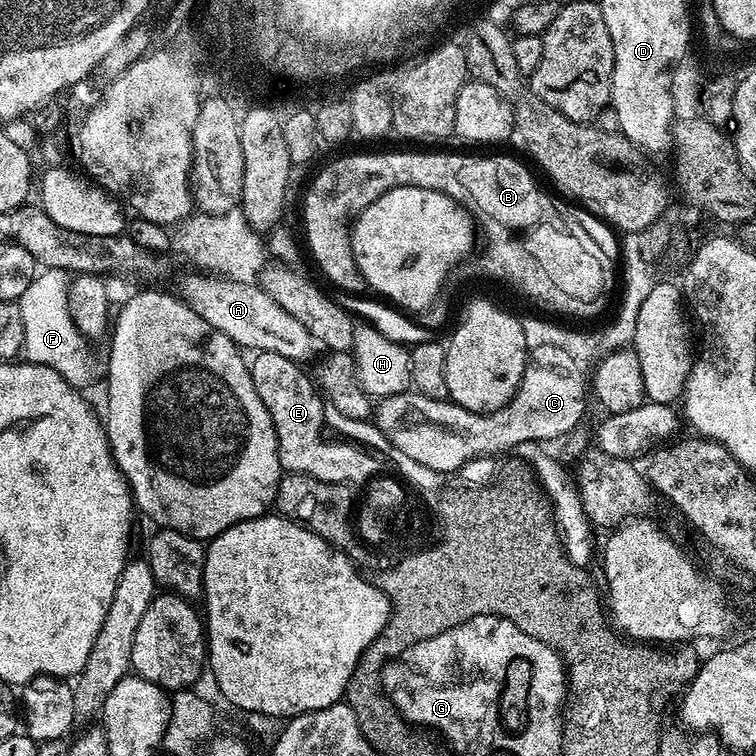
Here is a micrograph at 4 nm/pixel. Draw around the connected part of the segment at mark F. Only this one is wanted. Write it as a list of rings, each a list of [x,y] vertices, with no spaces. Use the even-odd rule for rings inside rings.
[[[60,268],[43,269],[30,282],[18,303],[24,318],[24,345],[29,361],[59,370],[64,378],[80,388],[95,378],[98,366],[90,356],[87,337],[71,312],[70,285],[69,273]]]

